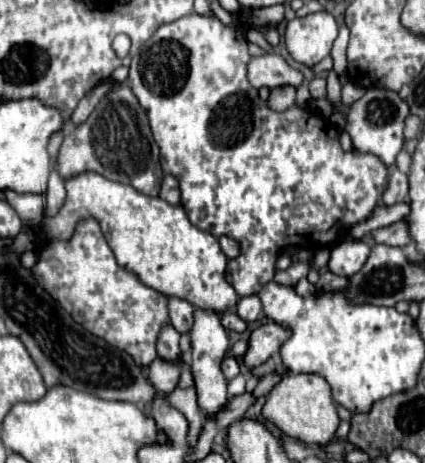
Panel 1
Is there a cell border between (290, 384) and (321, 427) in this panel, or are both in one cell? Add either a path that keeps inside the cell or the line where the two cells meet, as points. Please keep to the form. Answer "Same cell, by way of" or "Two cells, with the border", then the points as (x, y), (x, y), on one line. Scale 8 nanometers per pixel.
Same cell, by way of (302, 405)

